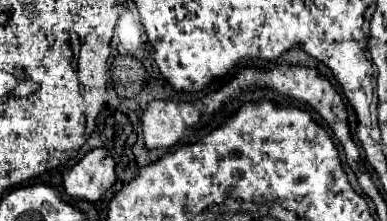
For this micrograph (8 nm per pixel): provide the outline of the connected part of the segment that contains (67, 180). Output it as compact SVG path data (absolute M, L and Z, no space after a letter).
M91 150L63 176L67 196L87 202L97 202L115 182L115 162L107 150Z

